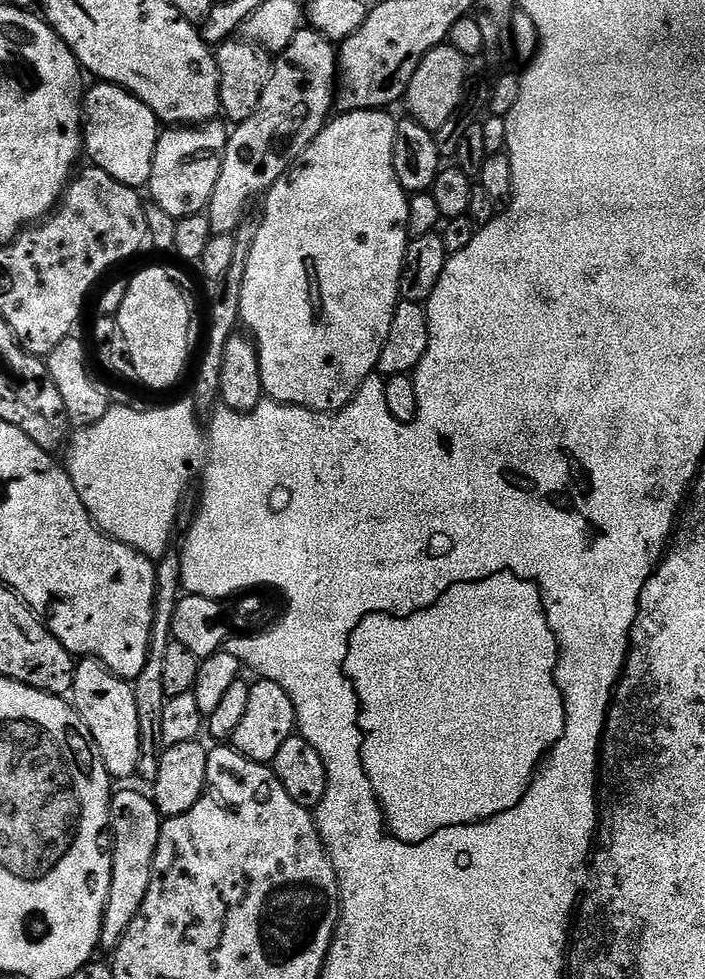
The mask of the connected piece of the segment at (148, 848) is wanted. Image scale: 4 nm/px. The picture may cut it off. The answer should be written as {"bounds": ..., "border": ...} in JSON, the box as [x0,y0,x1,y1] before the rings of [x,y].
{"bounds":[100,786,162,950],"border":[[[124,786],[113,791],[110,806],[110,851],[112,854],[112,877],[110,878],[110,894],[104,911],[104,925],[100,931],[100,948],[114,950],[120,944],[122,934],[126,934],[126,926],[134,922],[134,914],[142,906],[142,898],[146,898],[146,890],[150,890],[154,854],[158,850],[158,838],[162,817],[156,808],[155,799],[151,795],[143,796],[140,792]]]}

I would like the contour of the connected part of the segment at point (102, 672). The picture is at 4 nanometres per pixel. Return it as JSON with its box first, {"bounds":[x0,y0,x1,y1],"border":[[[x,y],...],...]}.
{"bounds":[70,658,140,782],"border":[[[84,658],[76,665],[72,674],[72,690],[70,703],[76,713],[86,722],[86,730],[90,730],[92,740],[96,743],[96,753],[106,766],[109,776],[116,782],[128,782],[131,776],[138,773],[138,762],[140,761],[140,735],[138,734],[138,705],[134,702],[134,690],[129,681],[121,676],[115,676],[110,669],[101,664],[99,660]]]}

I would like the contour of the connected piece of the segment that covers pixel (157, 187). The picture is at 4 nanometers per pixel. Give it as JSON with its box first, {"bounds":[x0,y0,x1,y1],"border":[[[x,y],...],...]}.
{"bounds":[146,122,230,221],"border":[[[220,122],[172,126],[160,133],[146,192],[151,203],[162,206],[162,210],[176,221],[204,212],[208,207],[222,170],[222,158],[230,135],[229,129],[223,126]]]}

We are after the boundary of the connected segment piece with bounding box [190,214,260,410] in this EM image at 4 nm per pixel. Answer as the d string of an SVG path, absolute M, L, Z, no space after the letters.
M245 214L240 218L234 233L236 241L232 251L232 265L226 270L226 274L215 285L212 297L208 300L208 341L204 344L204 353L200 356L200 365L196 368L196 381L192 384L191 403L197 409L211 409L217 403L220 395L220 383L222 382L222 350L226 350L226 342L237 331L240 319L240 296L244 292L244 275L246 274L246 262L250 250L254 246L254 238L258 234L259 219L252 214Z

